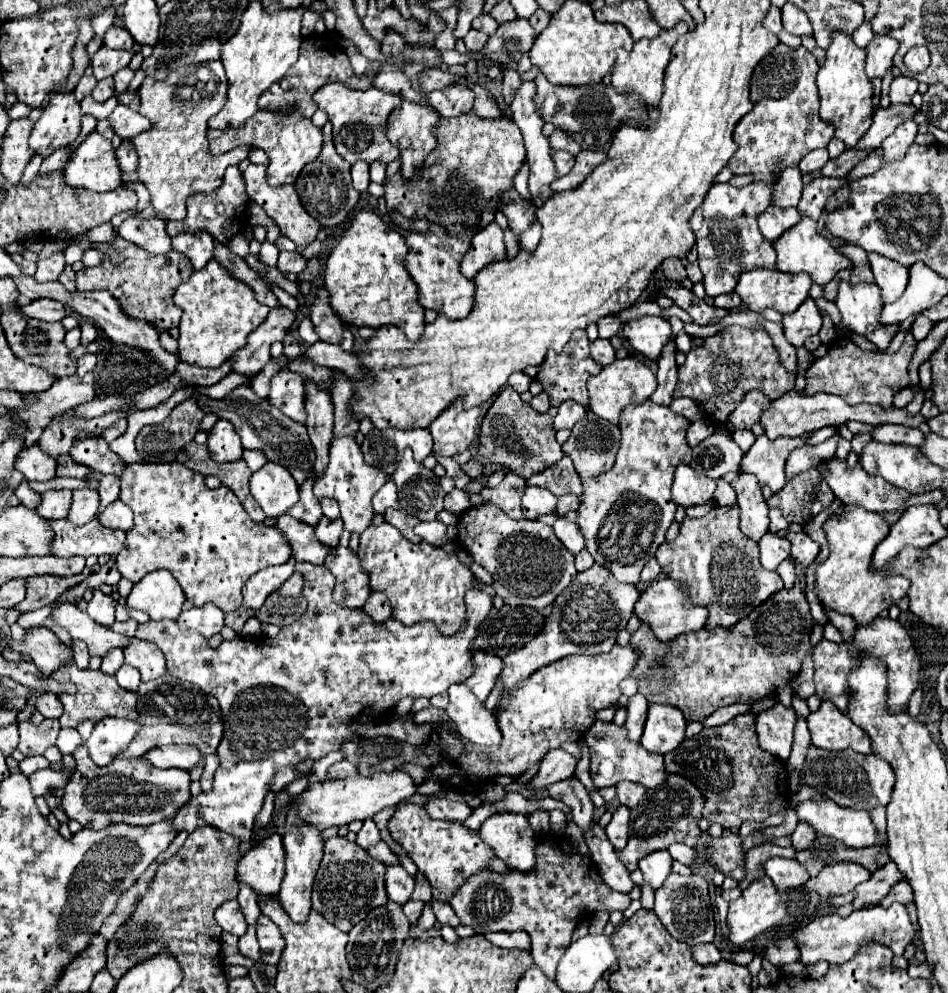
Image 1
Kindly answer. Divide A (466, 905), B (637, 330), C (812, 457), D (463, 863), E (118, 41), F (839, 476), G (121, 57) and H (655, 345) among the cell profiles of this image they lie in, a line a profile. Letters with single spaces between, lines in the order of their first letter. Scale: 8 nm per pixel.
A
B H
C
D
E
F
G

